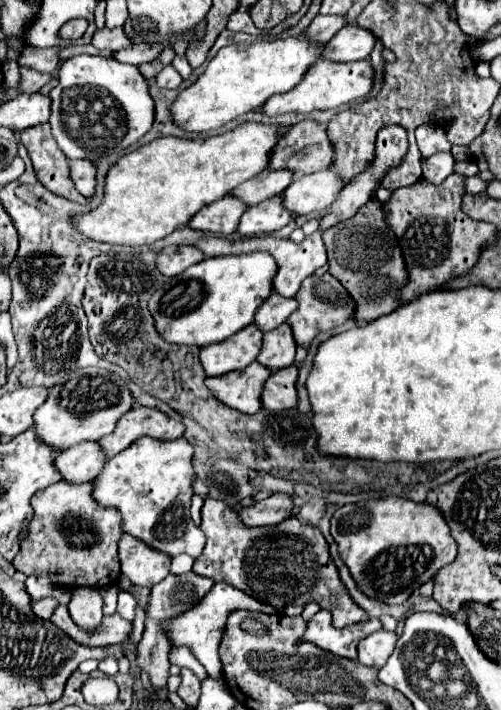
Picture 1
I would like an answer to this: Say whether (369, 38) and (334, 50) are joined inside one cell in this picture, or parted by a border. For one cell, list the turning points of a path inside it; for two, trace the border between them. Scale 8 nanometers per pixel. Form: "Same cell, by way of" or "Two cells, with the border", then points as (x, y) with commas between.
Same cell, by way of (351, 45)

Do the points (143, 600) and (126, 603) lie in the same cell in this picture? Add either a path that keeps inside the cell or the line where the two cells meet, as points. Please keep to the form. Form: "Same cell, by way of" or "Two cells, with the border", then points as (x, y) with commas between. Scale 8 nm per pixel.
Two cells, with the border (124, 589), (125, 591), (131, 593), (133, 597), (135, 597), (135, 601), (137, 601), (137, 606)

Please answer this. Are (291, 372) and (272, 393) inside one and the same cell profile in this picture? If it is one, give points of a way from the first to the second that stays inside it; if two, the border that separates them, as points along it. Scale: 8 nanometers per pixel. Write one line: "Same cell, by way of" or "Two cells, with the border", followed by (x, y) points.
Same cell, by way of (270, 382)

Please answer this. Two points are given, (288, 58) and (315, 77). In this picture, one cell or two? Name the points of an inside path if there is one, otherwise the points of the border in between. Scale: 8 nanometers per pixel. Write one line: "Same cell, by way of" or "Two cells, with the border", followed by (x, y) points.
Two cells, with the border (260, 110), (273, 95), (286, 93), (293, 89), (293, 87), (296, 87), (303, 80), (303, 75), (308, 71), (308, 68), (321, 58)

